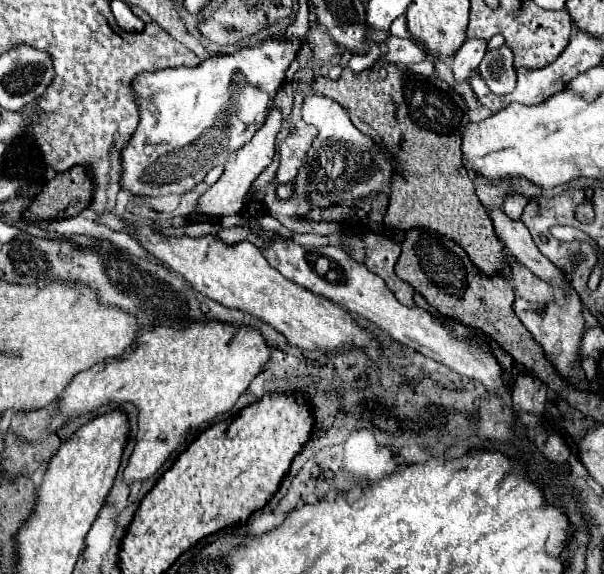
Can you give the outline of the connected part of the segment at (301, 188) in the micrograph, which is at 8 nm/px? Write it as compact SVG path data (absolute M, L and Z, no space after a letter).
M307 97L303 103L303 121L317 129L307 153L307 161L301 165L293 181L293 197L307 197L311 209L315 207L351 207L363 199L379 193L387 193L391 181L399 173L397 157L391 151L379 147L373 137L353 127L347 109L327 97Z

